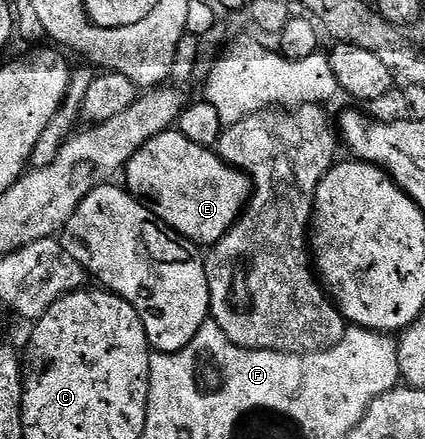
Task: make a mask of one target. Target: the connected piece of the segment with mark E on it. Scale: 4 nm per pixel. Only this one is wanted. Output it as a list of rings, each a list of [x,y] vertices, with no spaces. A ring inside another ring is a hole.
[[[167,131],[149,138],[127,162],[124,168],[125,175],[124,185],[130,194],[149,205],[159,221],[163,221],[181,237],[185,237],[198,247],[213,247],[218,244],[245,209],[252,192],[250,179],[241,169],[227,165],[213,148],[192,143],[192,139],[177,131]]]

